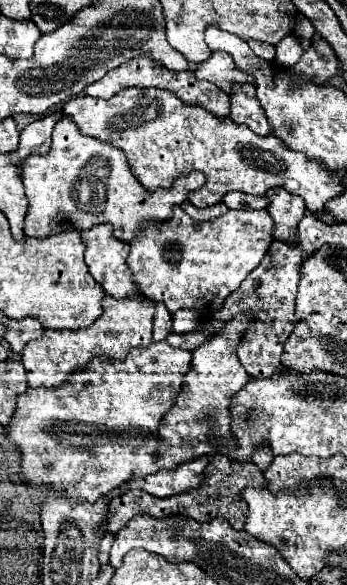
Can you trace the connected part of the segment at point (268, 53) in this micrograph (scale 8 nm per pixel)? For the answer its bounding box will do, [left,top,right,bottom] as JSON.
[248,41,274,59]

